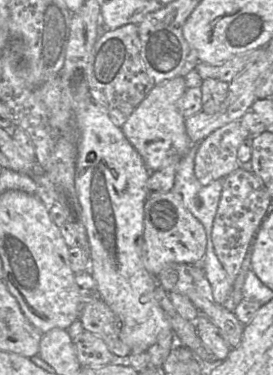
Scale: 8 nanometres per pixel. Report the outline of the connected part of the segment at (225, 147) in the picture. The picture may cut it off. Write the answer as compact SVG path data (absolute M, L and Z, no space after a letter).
M240 120L226 124L205 137L198 145L194 173L202 185L224 179L240 166L237 151L249 136Z

